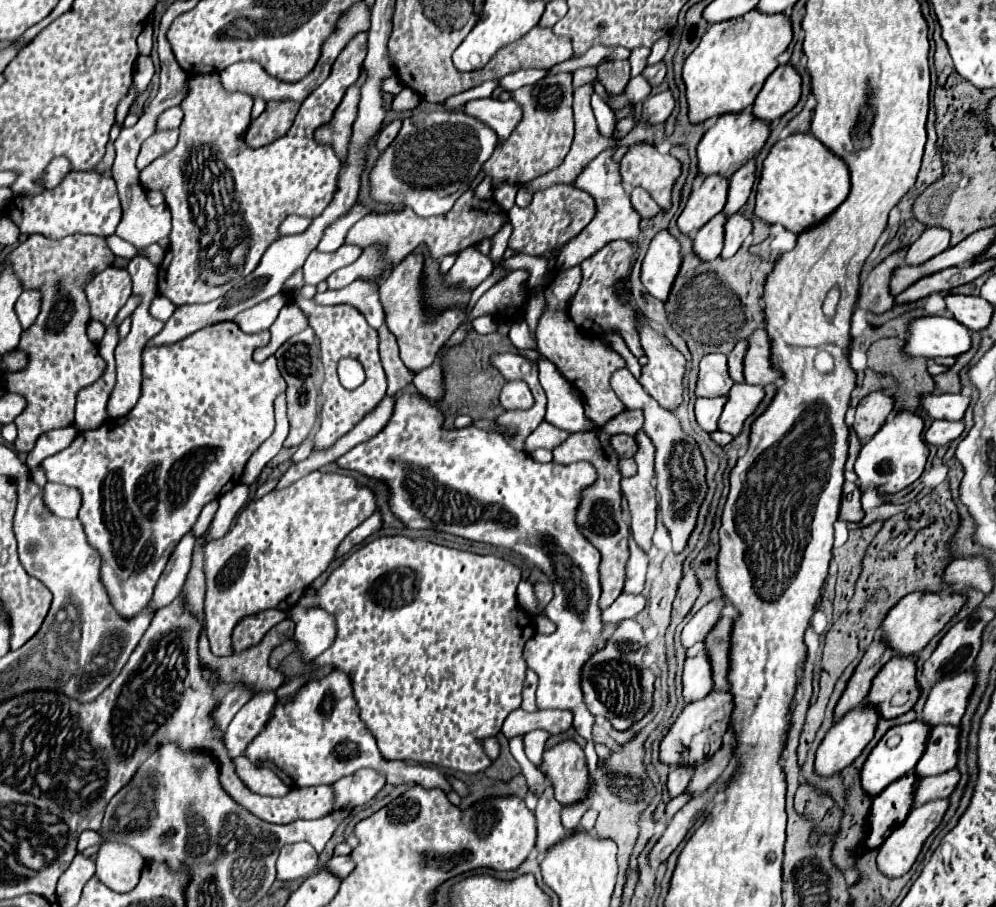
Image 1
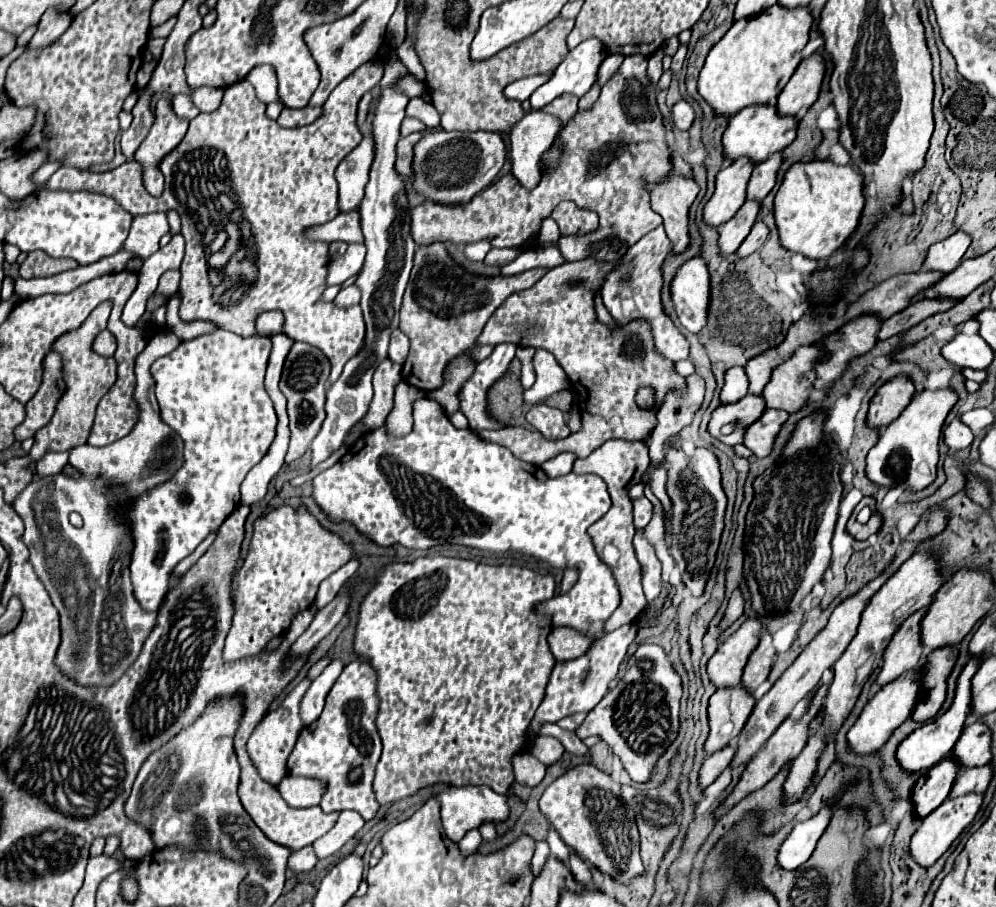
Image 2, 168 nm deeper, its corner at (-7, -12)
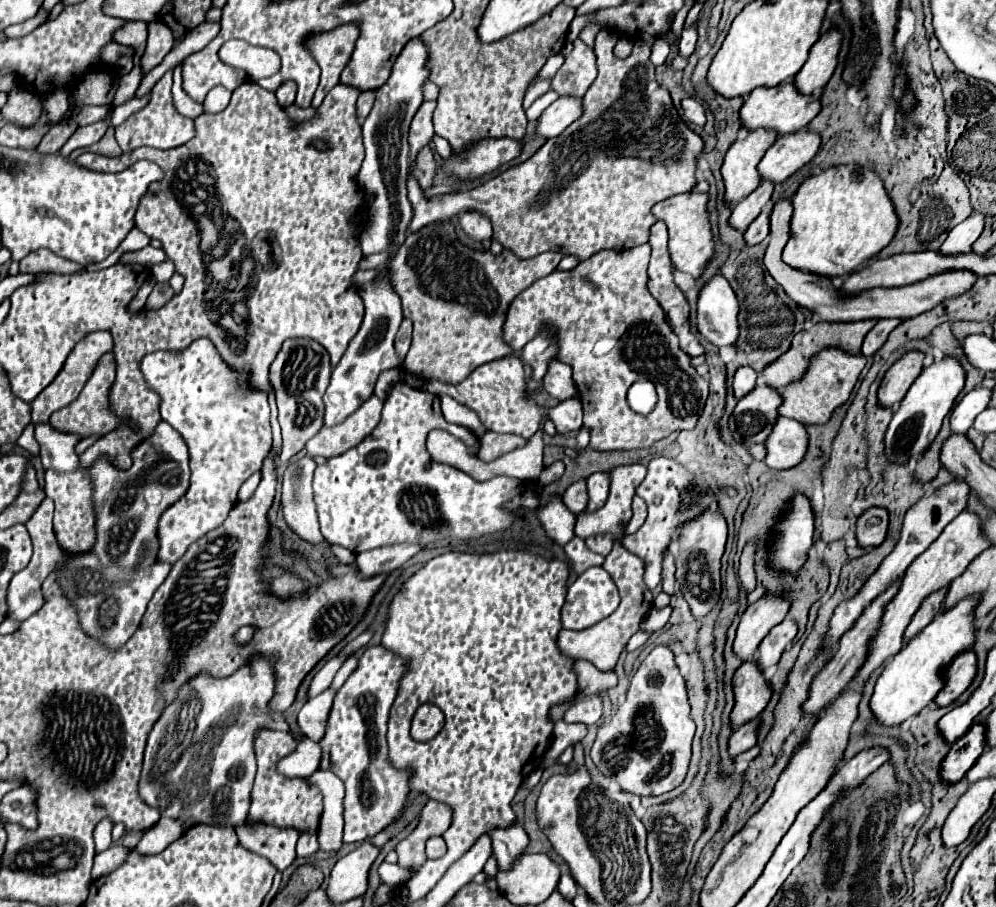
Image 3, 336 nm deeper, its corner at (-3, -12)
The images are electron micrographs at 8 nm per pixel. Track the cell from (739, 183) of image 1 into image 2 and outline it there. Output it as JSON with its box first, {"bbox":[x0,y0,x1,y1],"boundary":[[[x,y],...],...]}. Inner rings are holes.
{"bbox":[747,152,783,200],"boundary":[[[775,152],[773,156],[769,156],[767,160],[759,162],[751,174],[749,180],[749,188],[747,188],[747,198],[753,200],[763,200],[775,186],[777,182],[777,172],[783,164],[783,154]]]}

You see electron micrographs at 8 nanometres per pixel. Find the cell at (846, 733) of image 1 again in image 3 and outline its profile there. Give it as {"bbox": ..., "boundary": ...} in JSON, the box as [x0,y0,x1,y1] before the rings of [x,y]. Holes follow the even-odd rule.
{"bbox":[869,598,977,726],"boundary":[[[965,598],[951,610],[939,614],[919,636],[915,636],[901,652],[897,652],[889,666],[881,672],[875,692],[869,700],[869,708],[881,726],[897,726],[905,722],[909,716],[923,710],[929,702],[933,702],[935,692],[943,688],[943,680],[939,680],[939,668],[951,662],[955,652],[963,652],[963,648],[973,648],[975,642],[975,622],[973,608],[977,598]]]}

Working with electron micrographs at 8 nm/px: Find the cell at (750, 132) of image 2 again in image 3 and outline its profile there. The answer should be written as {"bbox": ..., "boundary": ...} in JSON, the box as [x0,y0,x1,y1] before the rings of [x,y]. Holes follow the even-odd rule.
{"bbox":[739,82,821,136],"boundary":[[[783,82],[775,88],[757,88],[755,92],[751,92],[745,104],[741,106],[739,116],[741,116],[741,126],[749,132],[757,128],[765,128],[765,130],[775,130],[777,136],[785,136],[807,128],[807,124],[817,116],[819,108],[821,108],[819,98],[803,96],[795,90],[793,82]]]}

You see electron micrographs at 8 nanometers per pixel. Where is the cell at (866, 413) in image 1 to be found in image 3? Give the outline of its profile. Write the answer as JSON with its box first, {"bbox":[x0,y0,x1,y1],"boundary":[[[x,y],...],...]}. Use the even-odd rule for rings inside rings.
{"bbox":[877,352,923,408],"boundary":[[[909,352],[901,360],[897,360],[883,376],[883,382],[877,390],[879,406],[883,408],[897,408],[897,404],[903,400],[915,378],[923,370],[923,354],[921,352]]]}

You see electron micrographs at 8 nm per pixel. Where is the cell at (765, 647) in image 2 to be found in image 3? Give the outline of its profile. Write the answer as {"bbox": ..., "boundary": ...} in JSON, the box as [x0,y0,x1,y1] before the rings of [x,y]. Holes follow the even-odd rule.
{"bbox":[757,618,797,670],"boundary":[[[785,618],[763,638],[763,642],[759,644],[759,658],[757,658],[757,664],[761,666],[761,670],[767,670],[769,666],[779,662],[783,648],[793,640],[795,634],[797,634],[797,624]]]}

